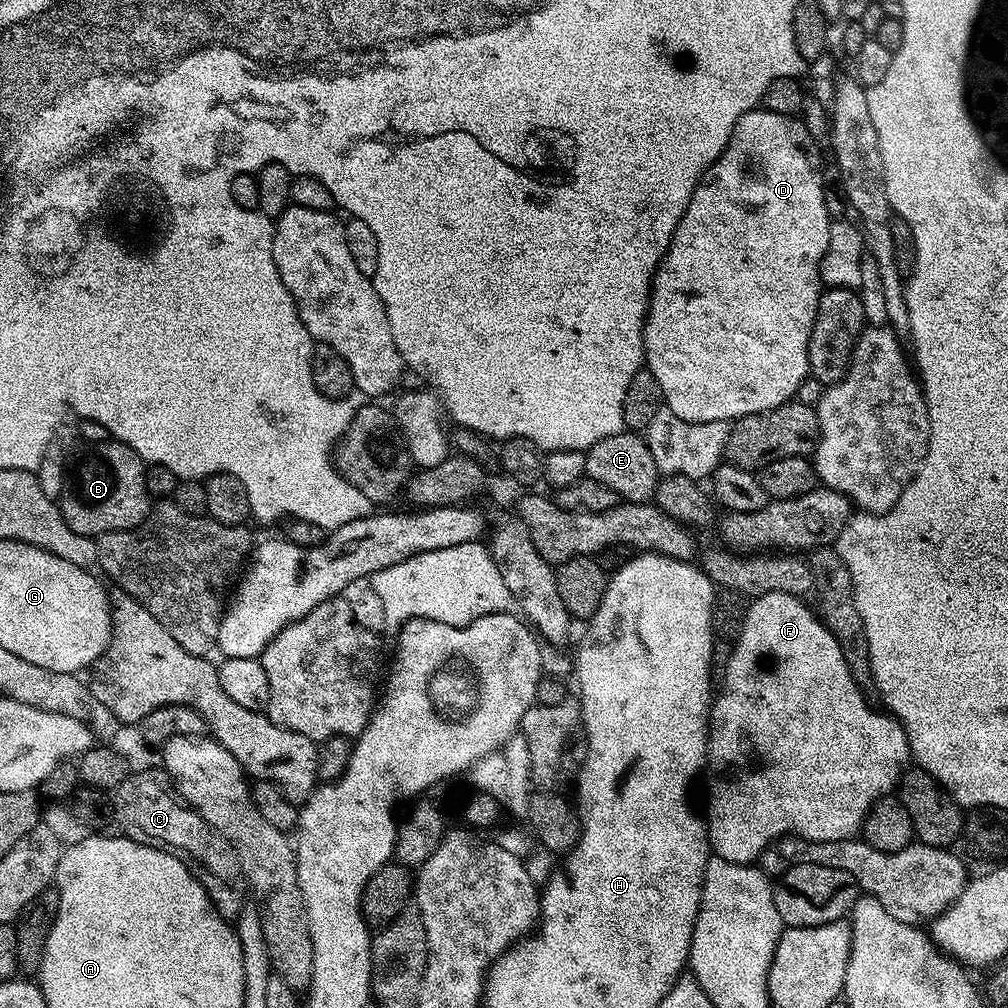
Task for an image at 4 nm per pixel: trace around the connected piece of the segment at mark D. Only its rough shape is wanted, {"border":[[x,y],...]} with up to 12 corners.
{"border":[[738,118],[656,269],[688,423],[787,404],[832,225],[803,119]]}

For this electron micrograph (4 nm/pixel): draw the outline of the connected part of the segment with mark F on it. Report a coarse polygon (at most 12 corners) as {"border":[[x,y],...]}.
{"border":[[801,597],[710,705],[711,851],[853,839],[910,760]]}

